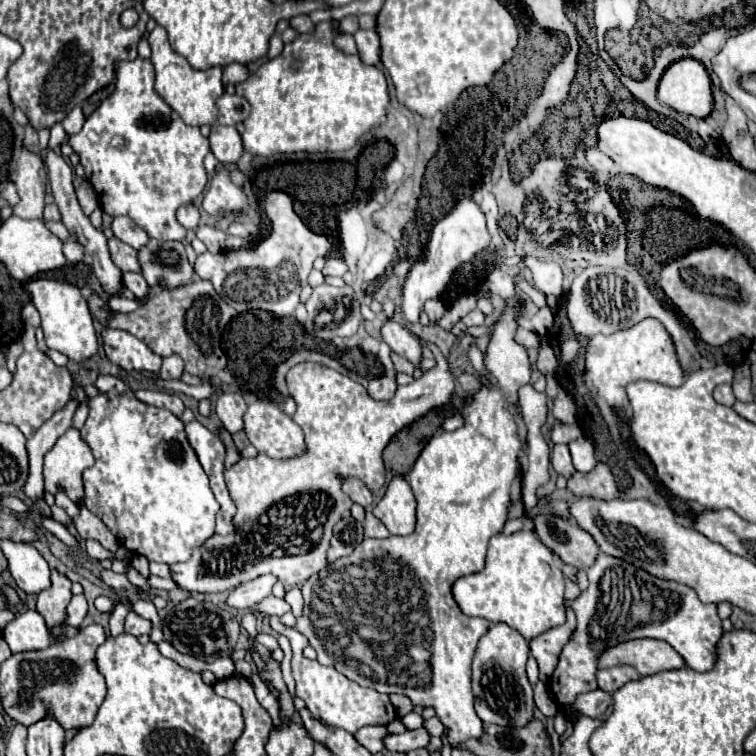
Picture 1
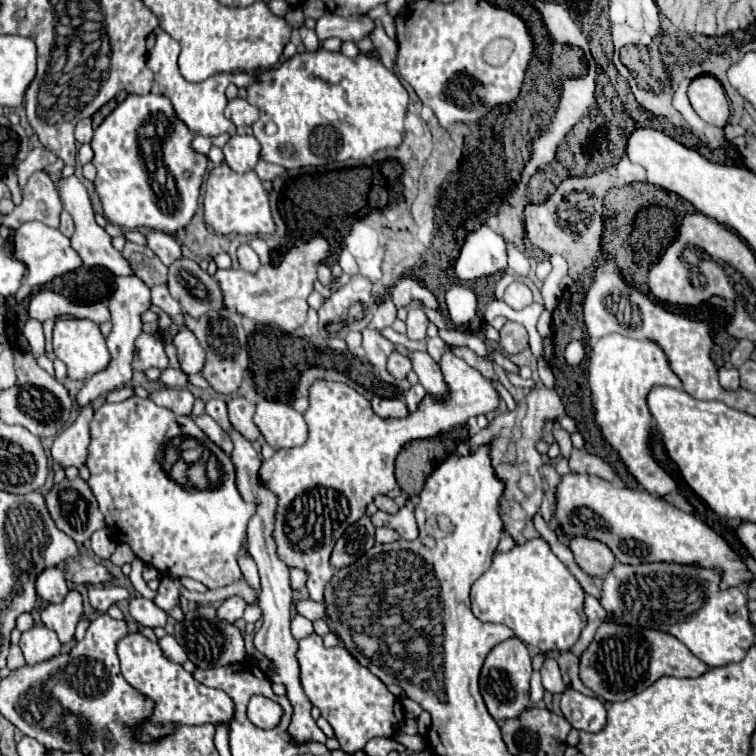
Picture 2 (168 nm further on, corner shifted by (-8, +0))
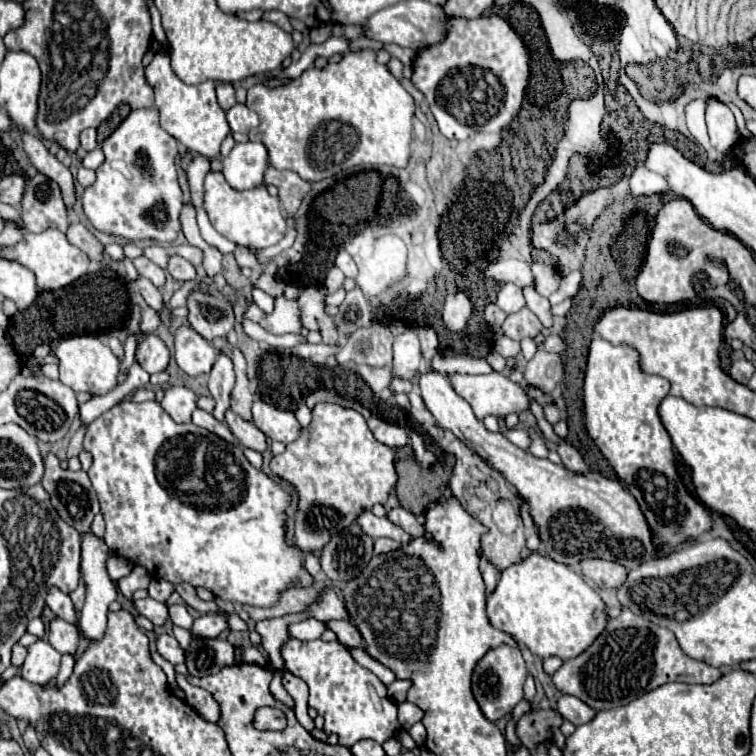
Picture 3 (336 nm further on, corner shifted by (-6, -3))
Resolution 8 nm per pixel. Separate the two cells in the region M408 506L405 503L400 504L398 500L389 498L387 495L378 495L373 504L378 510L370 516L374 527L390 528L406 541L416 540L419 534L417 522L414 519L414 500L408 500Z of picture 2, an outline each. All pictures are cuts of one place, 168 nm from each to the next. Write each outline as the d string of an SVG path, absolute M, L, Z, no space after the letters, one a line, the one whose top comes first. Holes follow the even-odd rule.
M378 495L373 504L377 506L382 512L386 512L389 515L396 515L400 511L401 504L398 500L389 498L387 495Z
M408 500L408 506L405 503L401 504L400 511L396 515L389 515L382 512L380 509L375 514L370 516L370 520L374 527L390 528L401 536L401 539L406 541L416 540L419 534L417 522L414 519L414 500Z

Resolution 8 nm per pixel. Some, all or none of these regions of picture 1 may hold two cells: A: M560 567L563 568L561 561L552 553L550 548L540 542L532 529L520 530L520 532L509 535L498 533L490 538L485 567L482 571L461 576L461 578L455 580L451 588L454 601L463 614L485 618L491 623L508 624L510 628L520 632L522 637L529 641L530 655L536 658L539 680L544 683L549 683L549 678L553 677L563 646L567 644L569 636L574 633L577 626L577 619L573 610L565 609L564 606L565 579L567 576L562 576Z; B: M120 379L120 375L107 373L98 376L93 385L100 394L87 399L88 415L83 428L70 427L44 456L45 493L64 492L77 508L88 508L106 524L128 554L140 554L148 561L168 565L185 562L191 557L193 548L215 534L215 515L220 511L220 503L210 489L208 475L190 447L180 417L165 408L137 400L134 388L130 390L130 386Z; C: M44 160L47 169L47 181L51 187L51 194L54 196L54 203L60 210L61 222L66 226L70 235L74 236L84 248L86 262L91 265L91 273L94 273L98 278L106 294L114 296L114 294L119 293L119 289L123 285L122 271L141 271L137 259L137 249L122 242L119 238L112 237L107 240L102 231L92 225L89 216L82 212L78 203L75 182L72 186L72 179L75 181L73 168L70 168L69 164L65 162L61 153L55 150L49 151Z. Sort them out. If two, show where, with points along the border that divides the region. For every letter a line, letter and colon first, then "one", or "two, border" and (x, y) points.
A: two, border (567, 609), (566, 619), (562, 623), (550, 627), (528, 640)
B: two, border (79, 430), (80, 436), (92, 454), (92, 463), (81, 474), (85, 505)
C: two, border (107, 240), (110, 259), (121, 271)

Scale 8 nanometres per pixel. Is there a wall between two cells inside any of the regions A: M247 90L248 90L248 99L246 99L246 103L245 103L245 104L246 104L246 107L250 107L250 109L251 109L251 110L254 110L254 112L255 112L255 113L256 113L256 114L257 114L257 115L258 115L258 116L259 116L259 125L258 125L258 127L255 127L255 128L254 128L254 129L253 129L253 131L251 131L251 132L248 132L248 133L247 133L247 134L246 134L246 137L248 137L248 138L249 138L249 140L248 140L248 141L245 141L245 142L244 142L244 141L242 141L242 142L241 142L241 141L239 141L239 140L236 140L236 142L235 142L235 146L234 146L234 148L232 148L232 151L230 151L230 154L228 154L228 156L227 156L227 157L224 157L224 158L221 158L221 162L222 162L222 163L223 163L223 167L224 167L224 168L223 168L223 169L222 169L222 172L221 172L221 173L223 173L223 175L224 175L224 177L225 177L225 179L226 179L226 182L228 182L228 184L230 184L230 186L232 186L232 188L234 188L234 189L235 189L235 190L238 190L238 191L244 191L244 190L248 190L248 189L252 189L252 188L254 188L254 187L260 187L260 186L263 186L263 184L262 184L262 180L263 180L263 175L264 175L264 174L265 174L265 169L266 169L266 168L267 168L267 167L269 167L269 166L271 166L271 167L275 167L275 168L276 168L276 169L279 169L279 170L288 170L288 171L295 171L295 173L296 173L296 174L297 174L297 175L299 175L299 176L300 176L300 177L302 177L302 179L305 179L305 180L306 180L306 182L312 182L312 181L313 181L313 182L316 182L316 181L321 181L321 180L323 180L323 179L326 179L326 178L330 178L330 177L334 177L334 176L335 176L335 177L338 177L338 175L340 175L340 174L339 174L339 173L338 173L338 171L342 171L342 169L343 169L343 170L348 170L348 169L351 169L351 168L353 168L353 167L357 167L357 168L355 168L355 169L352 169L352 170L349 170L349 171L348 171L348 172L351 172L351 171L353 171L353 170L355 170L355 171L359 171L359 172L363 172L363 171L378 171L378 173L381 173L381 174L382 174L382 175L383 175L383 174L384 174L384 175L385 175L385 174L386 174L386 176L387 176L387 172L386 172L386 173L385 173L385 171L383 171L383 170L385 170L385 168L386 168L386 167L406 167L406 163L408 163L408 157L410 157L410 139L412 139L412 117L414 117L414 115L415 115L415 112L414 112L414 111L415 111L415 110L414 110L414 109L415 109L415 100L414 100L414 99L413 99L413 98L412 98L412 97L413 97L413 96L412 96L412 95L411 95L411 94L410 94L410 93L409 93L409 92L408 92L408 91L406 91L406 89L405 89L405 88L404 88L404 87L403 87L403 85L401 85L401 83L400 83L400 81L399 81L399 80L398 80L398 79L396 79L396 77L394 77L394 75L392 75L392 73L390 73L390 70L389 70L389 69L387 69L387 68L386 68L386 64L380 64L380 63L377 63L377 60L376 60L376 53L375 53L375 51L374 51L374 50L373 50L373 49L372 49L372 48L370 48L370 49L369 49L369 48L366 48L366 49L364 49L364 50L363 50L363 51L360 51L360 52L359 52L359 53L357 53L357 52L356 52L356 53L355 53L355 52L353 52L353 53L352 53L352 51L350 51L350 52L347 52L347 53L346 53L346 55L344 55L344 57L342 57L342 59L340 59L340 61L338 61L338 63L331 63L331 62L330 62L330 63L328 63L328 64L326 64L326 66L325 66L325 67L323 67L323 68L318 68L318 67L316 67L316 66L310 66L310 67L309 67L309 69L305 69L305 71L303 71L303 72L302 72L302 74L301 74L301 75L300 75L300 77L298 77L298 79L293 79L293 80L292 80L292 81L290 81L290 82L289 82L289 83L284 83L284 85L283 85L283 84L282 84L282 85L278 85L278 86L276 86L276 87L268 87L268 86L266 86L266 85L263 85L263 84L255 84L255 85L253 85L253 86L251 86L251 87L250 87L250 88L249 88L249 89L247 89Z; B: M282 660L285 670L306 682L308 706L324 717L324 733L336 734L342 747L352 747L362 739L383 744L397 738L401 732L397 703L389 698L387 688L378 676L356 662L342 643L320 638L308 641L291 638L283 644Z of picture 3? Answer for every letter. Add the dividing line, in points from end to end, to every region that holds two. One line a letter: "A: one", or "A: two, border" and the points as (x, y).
A: two, border (249, 140), (259, 141), (263, 145), (267, 153), (269, 165)
B: one

